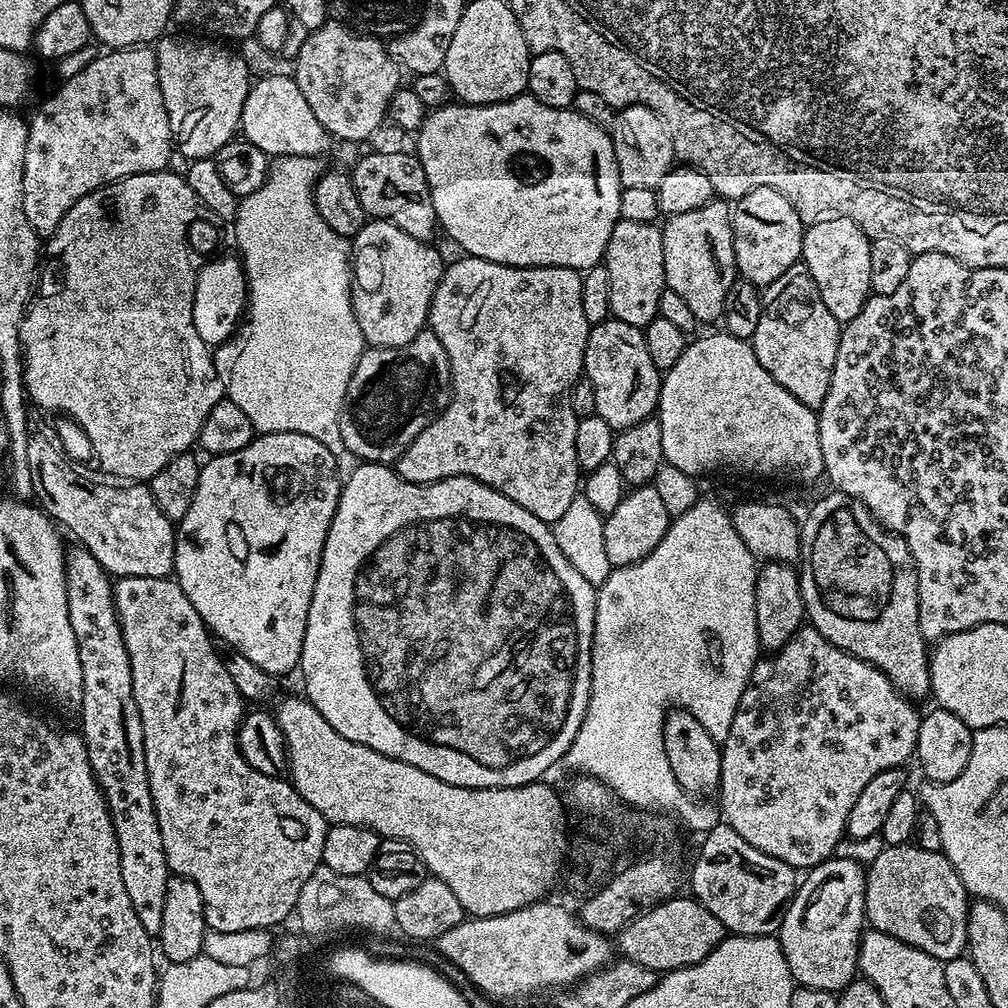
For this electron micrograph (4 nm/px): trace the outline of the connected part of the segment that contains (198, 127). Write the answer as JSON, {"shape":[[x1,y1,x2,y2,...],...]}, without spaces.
{"shape":[[165,35,155,45,156,65,158,66,158,86,162,90,162,98,166,106,166,114,170,118,170,130,175,151,181,152,190,162,215,157,226,142,237,135,242,118,243,103,250,87,248,78,249,61,239,51,231,52,223,43,206,39,202,44,195,44,191,38,184,40,180,36]]}

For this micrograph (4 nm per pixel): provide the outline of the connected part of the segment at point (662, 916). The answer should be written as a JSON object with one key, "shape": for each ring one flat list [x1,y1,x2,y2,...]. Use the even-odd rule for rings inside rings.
{"shape":[[677,894,631,920,618,933,618,952,625,960,638,962,638,966,663,974,702,962,714,946,723,942,725,935,722,922,718,922,718,918,714,918,699,900,688,894]]}

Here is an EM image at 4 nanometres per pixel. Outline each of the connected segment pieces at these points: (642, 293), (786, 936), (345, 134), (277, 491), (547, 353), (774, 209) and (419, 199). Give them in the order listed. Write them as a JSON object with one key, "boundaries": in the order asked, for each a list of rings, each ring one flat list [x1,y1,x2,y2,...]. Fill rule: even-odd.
{"boundaries":[[[620,219,610,234,602,265,610,276,611,315,643,330,655,316,660,315,660,299,666,290,661,229,656,224]],[[836,854,830,860,823,860,816,868,807,869,805,876,808,877,799,881,791,902,778,920,782,954,786,958,786,966,790,966,793,981,799,987,839,994,858,976,860,937,866,931,866,872,861,864,846,854]],[[325,22,320,28,311,29,308,36,300,44,296,52,296,70,294,77,298,89,306,98,307,105,313,110,318,122,326,131,340,140,364,140,372,136,380,128,380,123,385,123,390,106,390,98,394,98,397,88,401,87,401,65,397,57,390,55,383,39,371,34,361,34,359,31,351,32,340,24]],[[265,432,257,435,246,446,242,446,242,450,234,450,234,454,222,454,221,456,211,457,200,470,200,477,198,478,198,490,194,494,194,502,190,502,190,510,186,510,186,518,178,521,176,530,176,566,174,569,174,579,182,586,182,590,186,594,186,598,190,598,190,602,194,602,194,610,198,610,198,614,202,618,202,622,212,633,217,641,225,640,229,645,227,646,231,651,241,652,246,658,250,658,250,662,254,662,254,666,258,666,262,670,266,670,271,676,277,678,283,677,283,672,288,672,297,667,300,663,300,655,302,654,302,642,306,638,306,618,310,610,310,602,314,598,314,586,318,582,318,570,322,562,322,550,326,546,326,534,330,530,330,522,334,518,334,514,338,510,338,498,340,497,340,490,342,487,342,472,336,469,338,458,330,450,326,450,326,446,322,446,322,442,318,442,318,438,310,438,306,434,294,434,293,432]],[[467,254,461,255,461,257,461,260,456,260,453,264,451,261,445,267,442,278,434,290,427,323,427,327,436,335,438,342,442,342,448,355,448,362,452,367,450,399,437,411,436,417,426,426,426,430,422,430,422,434,418,434,418,438,414,438,414,442,410,442,408,449,396,461,395,470,401,478,411,484,433,484,446,478,469,476,506,494,506,498,510,498,510,502,518,502,518,506,522,506,522,510,530,510,530,514,534,514,534,518,552,526,556,520,562,518,562,514,566,513,570,502,574,501,582,488,582,469,574,446,574,438,578,434,576,425,578,418,574,414,574,410,570,410,570,394,572,387,582,379,590,327,586,322,586,314,582,310,584,277,574,268,519,268]],[[773,188,750,190,750,194,735,201,732,208,732,237,734,238,737,273,757,286,766,286,770,282,774,282,774,278,786,274,786,270,790,270,790,266,801,263,805,227,798,218,794,206,790,206,790,202,786,202,786,198,778,190]],[[372,152,362,157,350,168,352,185,358,194,358,202,362,202,365,217,388,220,398,226,398,230,406,230,410,238,428,242,438,232,436,211,426,182,426,170,422,170,419,156,408,152]]]}

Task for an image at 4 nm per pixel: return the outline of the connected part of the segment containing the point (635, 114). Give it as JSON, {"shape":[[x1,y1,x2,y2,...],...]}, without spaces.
{"shape":[[632,104,629,108,619,109,610,135,614,146,614,158,618,162,621,188,646,186,655,189,674,166,672,139,668,127,658,114,654,114,654,110,646,106]]}

